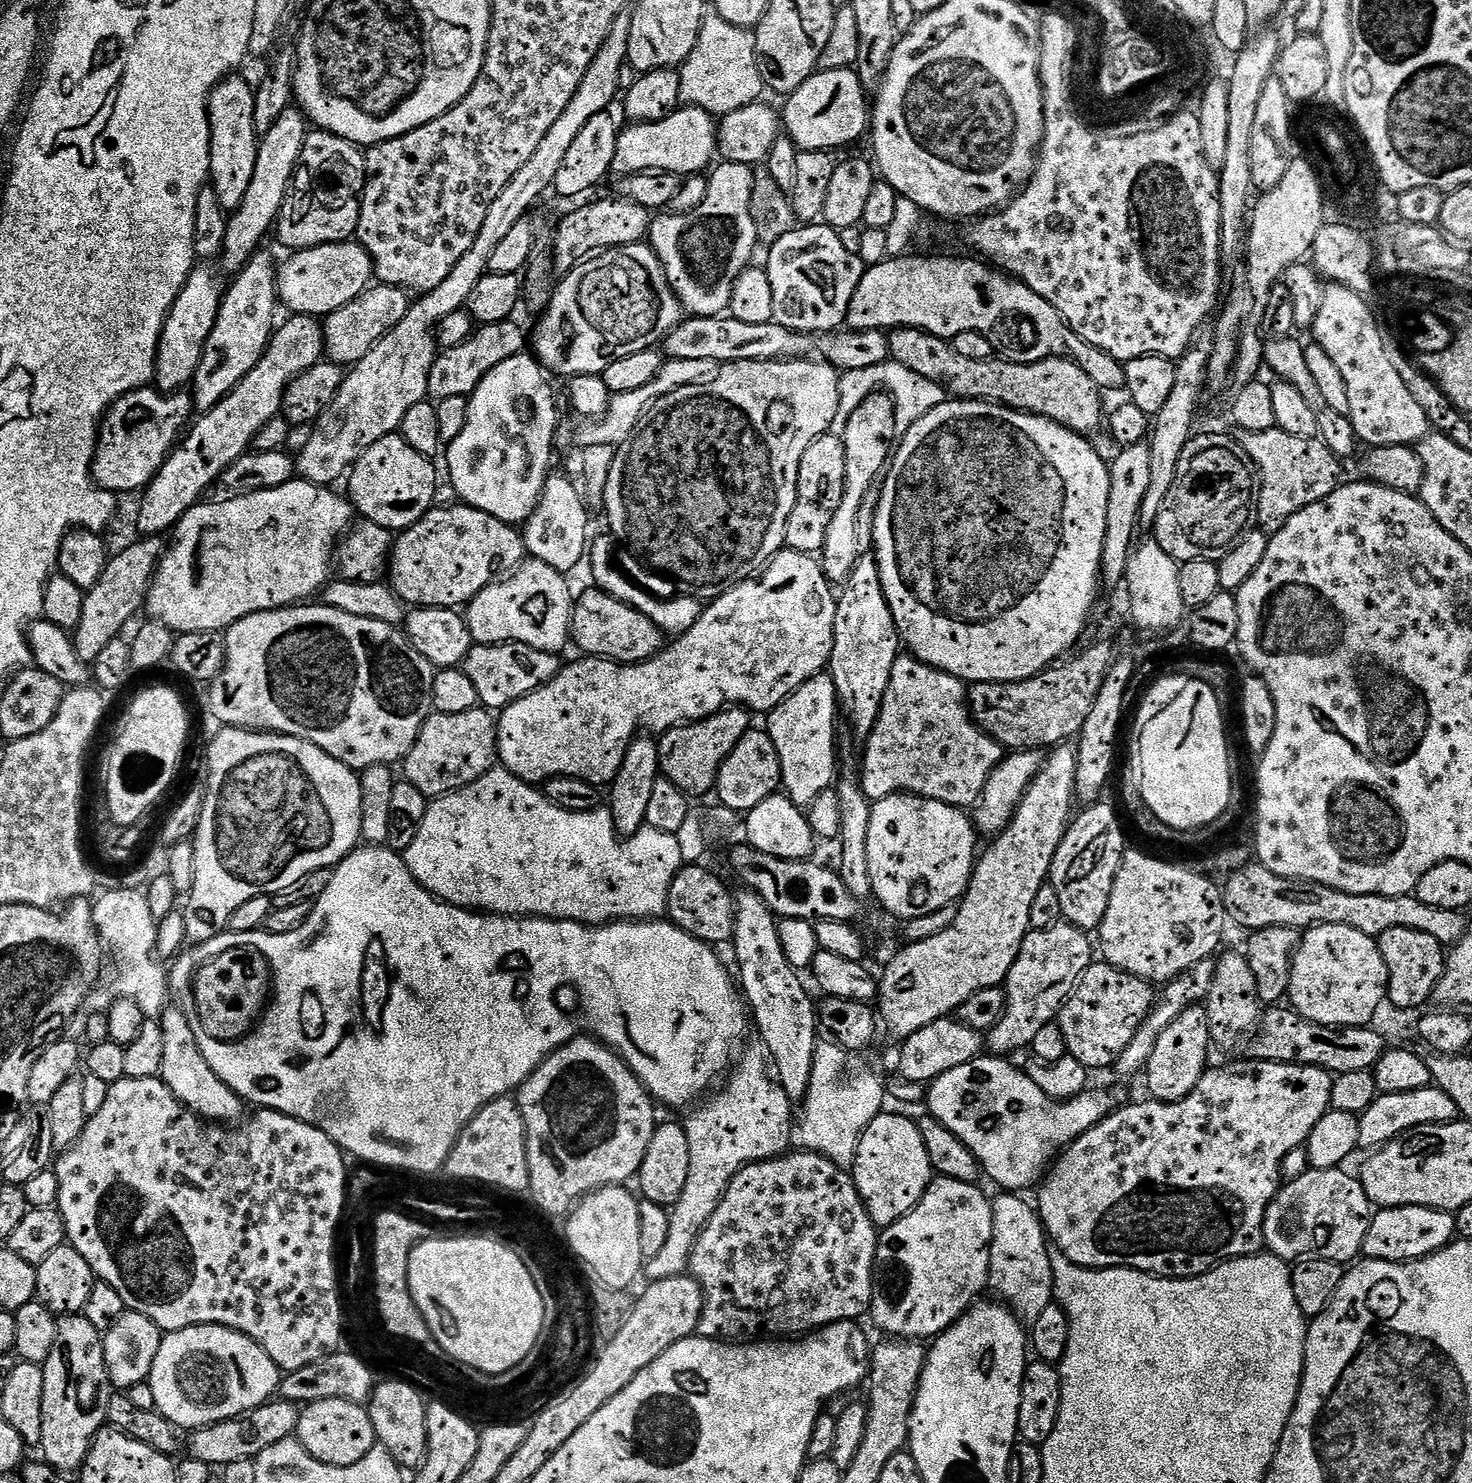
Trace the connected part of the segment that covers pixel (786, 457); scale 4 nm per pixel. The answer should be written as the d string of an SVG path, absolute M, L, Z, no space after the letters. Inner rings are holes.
M739 360L725 364L719 374L704 384L682 386L662 398L658 398L644 412L631 438L616 448L616 457L610 466L604 491L603 515L608 515L611 535L617 541L629 544L646 563L657 568L674 583L680 584L679 591L685 596L693 596L701 602L716 600L724 592L729 592L736 584L751 580L761 570L767 568L777 554L785 547L786 522L790 522L790 510L794 510L796 487L798 486L798 466L802 454L810 442L819 436L829 435L834 414L838 414L838 394L841 373L819 360Z

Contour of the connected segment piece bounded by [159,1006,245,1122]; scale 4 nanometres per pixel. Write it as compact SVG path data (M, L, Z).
M173 1006L164 1009L159 1018L162 1032L162 1066L159 1077L170 1086L170 1090L197 1116L209 1122L236 1122L245 1115L245 1105L232 1089L227 1088L210 1070L202 1050L198 1050L197 1029L188 1025L188 1020Z

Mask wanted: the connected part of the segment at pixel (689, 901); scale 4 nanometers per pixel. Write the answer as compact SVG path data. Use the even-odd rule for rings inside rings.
M685 866L674 878L668 895L667 919L686 934L698 938L703 944L727 945L736 925L736 902L733 889L728 889L712 872L703 866Z

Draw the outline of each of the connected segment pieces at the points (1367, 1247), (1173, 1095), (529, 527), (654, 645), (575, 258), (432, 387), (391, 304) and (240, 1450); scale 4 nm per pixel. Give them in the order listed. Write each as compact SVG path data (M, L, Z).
M1406 1206L1382 1208L1373 1215L1370 1230L1366 1230L1363 1255L1369 1260L1385 1260L1403 1264L1409 1260L1421 1260L1424 1256L1442 1250L1456 1236L1456 1218L1451 1212L1439 1212L1437 1208Z
M1193 1006L1184 1008L1182 1014L1178 1014L1178 1018L1174 1018L1174 1022L1170 1022L1170 1026L1166 1026L1166 1030L1162 1030L1158 1034L1158 1040L1154 1042L1154 1054L1150 1054L1146 1065L1146 1077L1148 1076L1147 1095L1151 1099L1161 1100L1169 1104L1170 1102L1178 1102L1186 1094L1190 1094L1190 1090L1194 1090L1194 1086L1198 1086L1202 1074L1209 1067L1208 1048L1211 1049L1212 1047L1207 1007Z
M549 475L542 498L531 516L522 525L524 547L527 555L534 560L546 562L561 574L569 574L580 563L585 563L586 553L590 548L588 536L588 515L590 509L582 495L581 489L572 485L568 476Z
M588 586L584 593L575 597L572 605L573 645L581 648L583 655L597 660L614 660L618 664L638 664L657 656L665 647L664 633L636 608L631 608L618 598L606 594L601 588Z
M596 200L568 212L560 220L552 236L552 264L560 274L576 268L583 260L621 244L635 244L650 227L649 209L635 204L633 200Z
M511 319L477 327L466 342L443 349L432 367L428 396L436 402L459 396L469 397L478 386L478 382L482 382L482 378L486 378L486 374L490 374L490 370L494 370L498 362L506 362L506 358L521 355L526 348L526 336L524 340L524 332L516 323L515 319Z
M377 283L369 287L367 292L363 292L357 300L342 306L336 312L331 312L329 316L322 320L322 348L327 359L333 364L341 366L351 366L357 364L376 343L402 318L406 318L410 307L409 293L403 288L395 288L389 284Z
M273 1399L271 1402L258 1406L249 1412L244 1412L232 1420L223 1420L205 1428L195 1429L189 1435L192 1437L189 1440L187 1437L186 1440L187 1455L198 1462L206 1462L213 1466L255 1460L258 1454L262 1454L262 1450L274 1446L274 1442L291 1440L295 1437L300 1413L301 1409L288 1400Z

